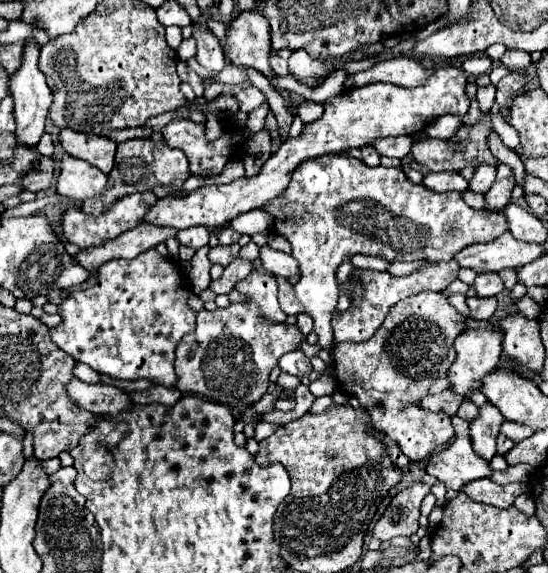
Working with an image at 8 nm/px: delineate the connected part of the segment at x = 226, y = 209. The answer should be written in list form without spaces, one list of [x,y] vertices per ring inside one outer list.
[[[439,67],[435,69],[427,81],[419,87],[399,87],[393,83],[375,83],[359,89],[347,89],[341,95],[327,101],[325,113],[321,119],[307,123],[303,133],[295,139],[287,139],[281,143],[277,153],[269,157],[269,161],[261,167],[261,171],[253,177],[239,177],[229,185],[203,185],[189,193],[183,199],[165,197],[159,199],[147,213],[145,221],[161,227],[187,229],[195,225],[205,227],[221,227],[227,221],[233,221],[237,215],[253,211],[279,197],[289,181],[293,171],[307,159],[343,153],[351,147],[371,145],[377,137],[399,137],[399,135],[415,135],[427,129],[437,117],[443,113],[455,113],[463,117],[469,109],[469,97],[465,93],[467,77],[457,67]]]

